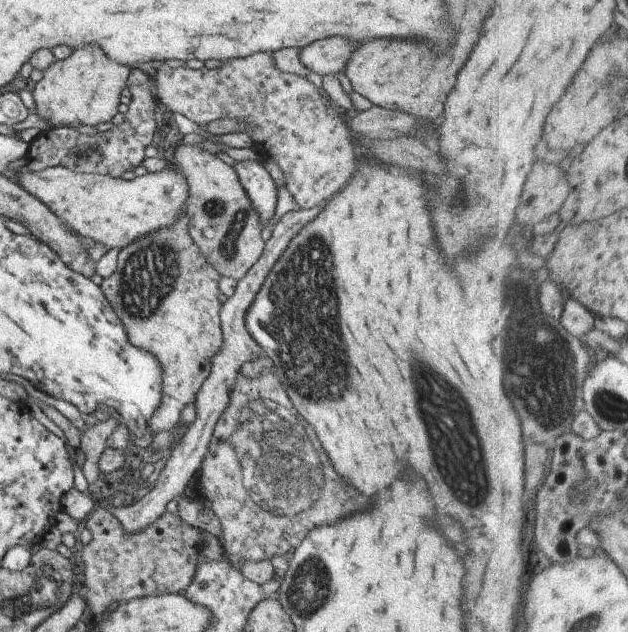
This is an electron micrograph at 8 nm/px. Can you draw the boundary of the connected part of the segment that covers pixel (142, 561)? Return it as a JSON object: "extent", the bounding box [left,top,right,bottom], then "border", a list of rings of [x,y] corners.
{"extent":[76,505,208,615],"border":[[[97,505],[92,507],[84,526],[90,532],[91,540],[76,549],[85,576],[83,590],[88,590],[84,600],[88,600],[88,608],[99,615],[132,599],[184,593],[199,565],[196,554],[199,553],[200,538],[202,534],[208,535],[167,511],[148,526],[130,534],[110,511]]]}

